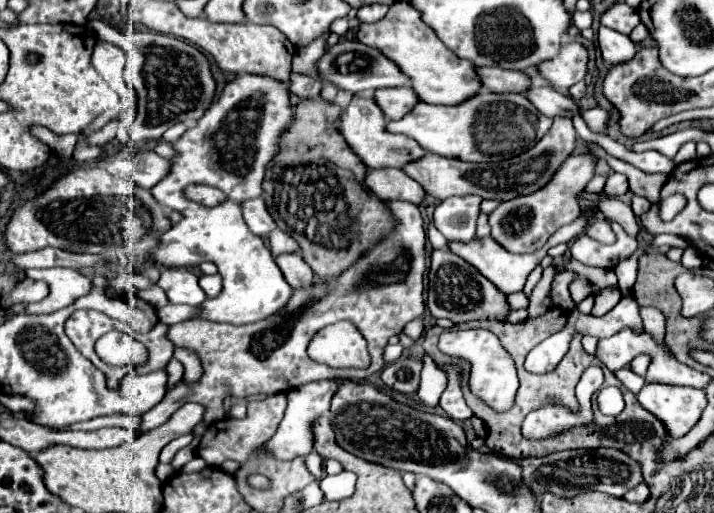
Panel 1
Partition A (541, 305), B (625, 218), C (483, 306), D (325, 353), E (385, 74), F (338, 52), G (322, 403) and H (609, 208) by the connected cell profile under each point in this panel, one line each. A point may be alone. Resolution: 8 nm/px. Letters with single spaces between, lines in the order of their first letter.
A
B H
C
D
E F
G

